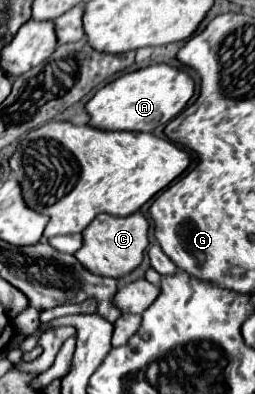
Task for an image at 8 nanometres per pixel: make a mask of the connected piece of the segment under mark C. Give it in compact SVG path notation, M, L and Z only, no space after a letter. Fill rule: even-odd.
M140 211L134 215L128 215L124 219L104 213L104 215L98 215L84 229L82 237L84 237L84 245L74 253L74 257L80 261L80 265L94 275L120 279L142 263L144 249L148 247L148 221Z

